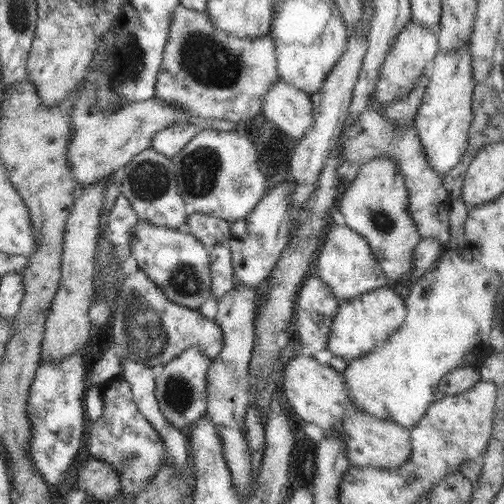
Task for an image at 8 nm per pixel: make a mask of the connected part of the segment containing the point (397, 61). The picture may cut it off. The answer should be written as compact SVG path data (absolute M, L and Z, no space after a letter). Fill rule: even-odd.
M416 21L406 24L383 60L382 72L378 75L372 93L376 105L392 104L391 102L406 96L415 87L418 79L424 75L425 70L428 70L439 51L440 47L438 47L438 37L436 37L435 31L425 29Z

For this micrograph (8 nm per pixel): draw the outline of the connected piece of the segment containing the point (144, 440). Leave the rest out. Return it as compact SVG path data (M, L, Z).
M114 378L103 386L103 413L96 421L90 420L86 435L86 450L91 458L112 465L120 477L122 492L118 500L131 502L146 489L156 473L166 463L166 449L161 436L153 424L146 420L133 401L129 382Z

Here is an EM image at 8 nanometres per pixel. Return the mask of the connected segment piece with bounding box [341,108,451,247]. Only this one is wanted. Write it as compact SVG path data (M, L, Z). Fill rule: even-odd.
M371 108L370 110L366 110L366 112L362 112L362 116L356 118L356 123L347 130L341 152L343 152L343 162L346 164L348 164L348 162L365 163L370 159L379 159L380 157L388 157L389 159L395 160L398 163L399 171L405 180L405 187L407 188L408 193L409 213L415 220L418 234L422 239L431 236L432 238L439 240L443 246L449 247L449 240L451 239L448 222L448 213L451 207L450 196L445 189L441 176L427 163L427 156L423 151L421 139L416 132L414 123L401 126L401 124L386 119L381 112Z

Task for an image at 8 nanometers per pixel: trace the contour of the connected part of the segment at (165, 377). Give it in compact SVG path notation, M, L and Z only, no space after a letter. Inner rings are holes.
M189 348L174 356L164 365L164 370L155 377L155 397L164 416L176 428L199 421L207 409L207 370L212 361L199 348Z

